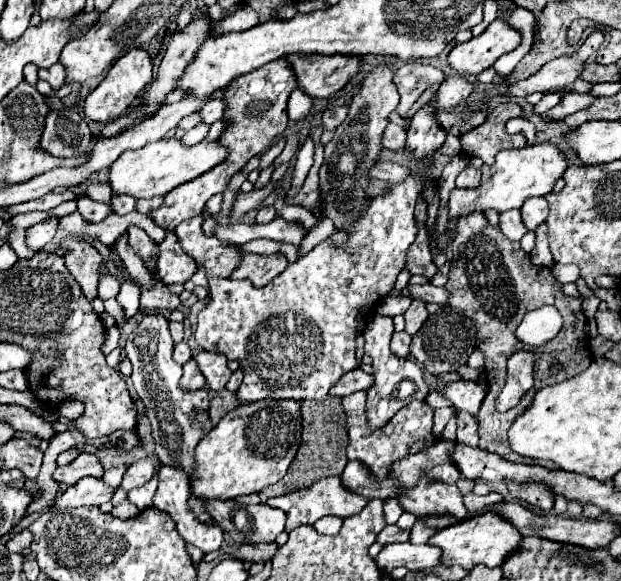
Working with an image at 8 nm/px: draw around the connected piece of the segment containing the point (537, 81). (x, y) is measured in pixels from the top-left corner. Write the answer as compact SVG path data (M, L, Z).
M594 31L592 35L588 35L588 39L572 55L564 55L564 57L558 57L554 61L548 61L532 77L528 77L524 81L518 81L516 85L508 87L506 93L512 95L512 97L526 99L534 91L548 93L548 91L562 91L562 89L566 89L570 83L580 79L580 75L584 73L586 59L590 57L590 53L594 53L600 47L602 41L604 41L604 33Z

